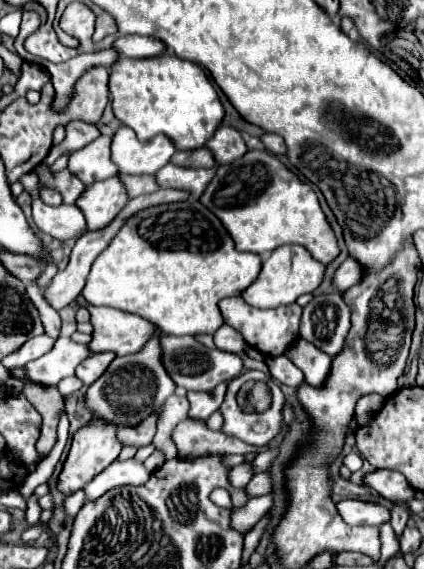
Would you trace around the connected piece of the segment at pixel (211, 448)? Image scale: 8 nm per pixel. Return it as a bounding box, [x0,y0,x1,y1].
[173,418,265,459]

